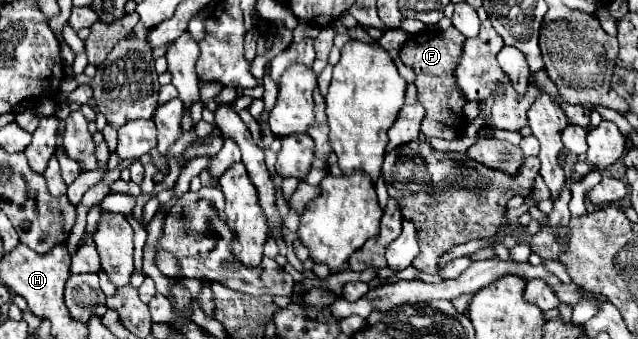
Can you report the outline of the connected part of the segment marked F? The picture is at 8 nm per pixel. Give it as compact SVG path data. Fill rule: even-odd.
M454 27L442 29L428 29L424 33L412 35L400 49L399 57L416 71L416 87L420 103L426 109L426 119L422 122L420 131L426 137L438 137L446 141L454 141L462 137L466 129L464 117L464 95L460 95L460 87L456 87L456 79L452 71L456 71L456 63L460 63L460 51L464 45L464 35L460 35Z

